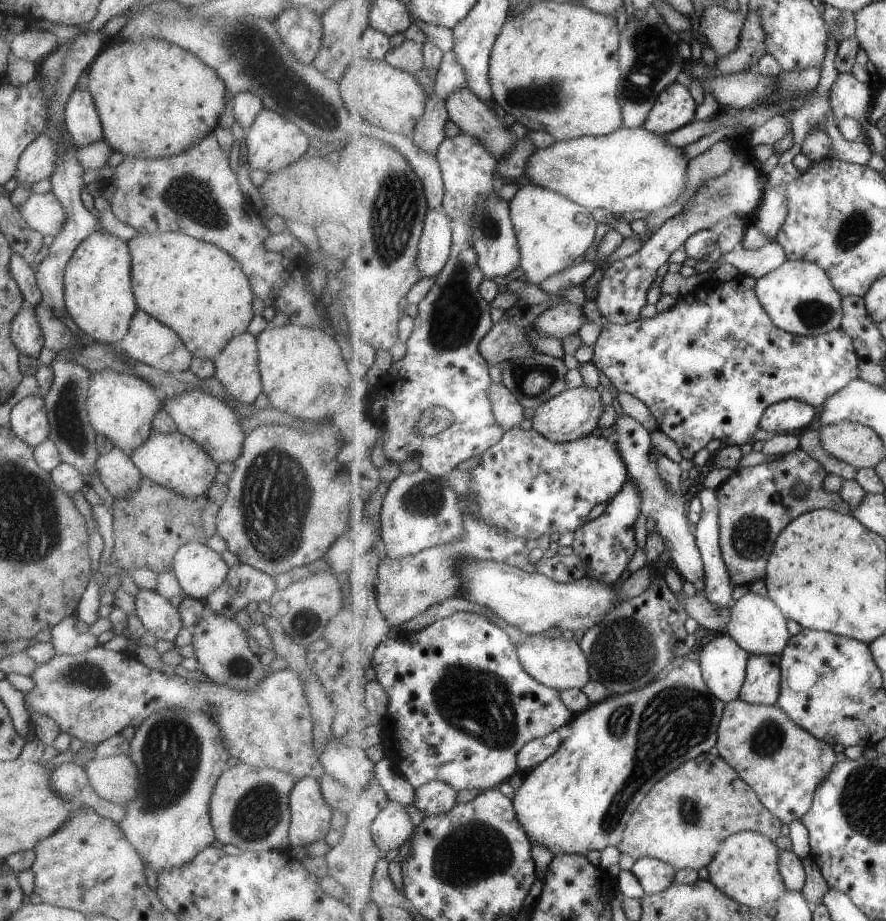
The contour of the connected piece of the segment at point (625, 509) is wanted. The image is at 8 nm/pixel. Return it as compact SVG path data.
M628 481L617 497L595 520L583 524L574 533L573 552L589 562L590 575L607 584L615 585L637 552L635 522L641 514L641 496L635 482Z

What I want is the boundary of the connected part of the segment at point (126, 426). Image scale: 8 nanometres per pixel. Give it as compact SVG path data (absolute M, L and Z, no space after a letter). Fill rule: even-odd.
M107 368L89 371L85 394L85 410L89 424L95 433L110 441L114 447L123 450L125 454L130 455L152 434L151 420L160 409L161 401L145 380L127 372L113 372Z

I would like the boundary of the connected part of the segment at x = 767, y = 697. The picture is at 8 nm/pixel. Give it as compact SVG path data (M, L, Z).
M750 654L741 700L757 705L776 705L783 680L782 656Z

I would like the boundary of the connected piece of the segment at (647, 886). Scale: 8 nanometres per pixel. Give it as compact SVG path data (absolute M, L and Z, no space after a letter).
M641 858L634 863L631 872L637 876L646 894L659 894L675 883L677 870L655 858Z

